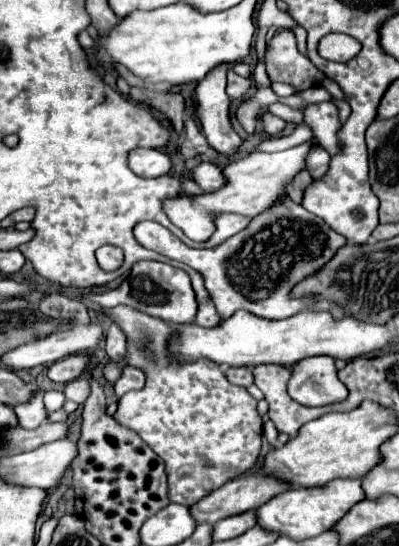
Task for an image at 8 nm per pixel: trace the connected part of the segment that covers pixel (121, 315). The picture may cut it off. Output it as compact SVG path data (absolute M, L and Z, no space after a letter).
M123 305L105 309L105 311L111 317L111 321L117 321L117 325L127 335L129 365L141 365L141 369L147 375L147 383L141 391L125 393L119 399L113 419L119 425L133 429L165 461L165 473L169 481L169 501L191 507L195 501L199 501L201 497L205 497L219 485L249 471L261 453L261 433L263 433L261 425L263 423L257 413L257 401L247 393L247 389L231 385L225 379L225 373L221 371L221 367L213 361L197 359L183 367L169 361L165 343L169 341L169 335L173 335L175 329L169 327L165 321L157 317L149 317L145 313L139 313Z

